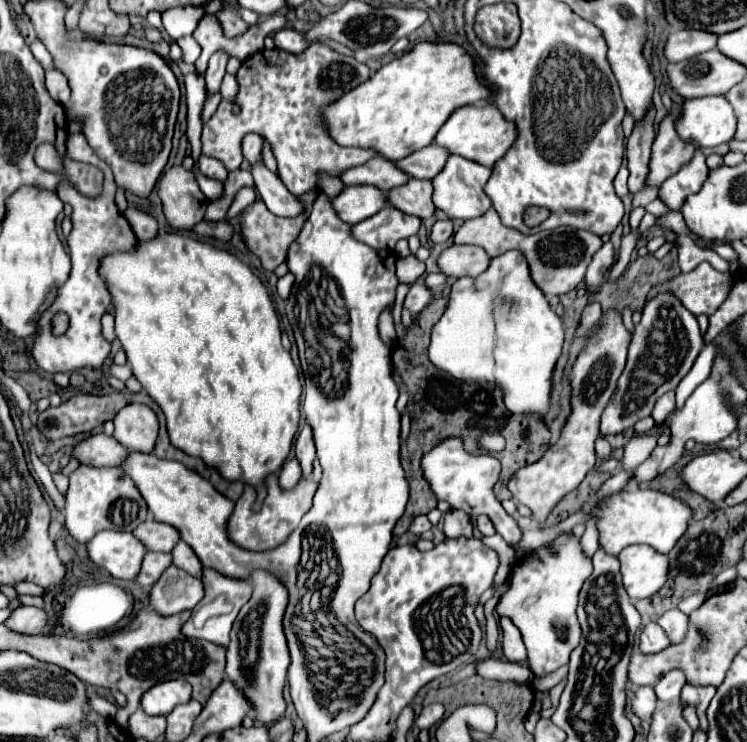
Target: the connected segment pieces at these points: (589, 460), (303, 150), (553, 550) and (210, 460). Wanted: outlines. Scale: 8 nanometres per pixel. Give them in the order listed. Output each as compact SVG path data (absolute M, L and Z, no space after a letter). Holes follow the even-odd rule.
M610 310L604 314L600 332L590 338L586 350L578 356L578 360L572 366L572 414L562 428L562 438L546 450L542 460L528 464L512 474L508 482L508 490L512 492L512 498L524 506L528 506L538 522L544 522L550 510L568 494L572 492L588 474L588 470L594 468L596 454L594 454L594 440L598 438L598 424L600 414L610 402L616 382L624 370L626 364L626 352L630 344L630 332L622 324L622 316L616 310Z
M314 44L302 54L290 54L284 50L262 50L256 52L256 56L250 56L242 62L240 70L236 72L238 80L238 94L232 100L222 100L218 104L218 110L214 116L204 124L202 128L202 154L218 158L226 164L228 170L238 170L244 156L242 156L242 138L248 132L256 132L258 136L266 138L272 146L272 152L278 160L278 172L284 186L294 192L296 196L302 196L306 192L318 190L320 186L320 174L328 176L340 176L340 172L346 172L348 168L364 164L368 158L374 158L374 150L364 148L344 148L332 140L328 134L328 126L324 124L324 108L328 104L334 104L336 98L344 96L344 92L350 92L352 88L364 84L370 78L370 68L362 62L358 62L352 56L342 56L334 52L332 48L324 44ZM234 106L240 108L238 114L234 114Z
M572 532L558 534L552 542L532 550L530 556L518 560L508 578L508 590L496 606L498 616L508 616L520 630L528 650L530 670L540 676L568 664L570 652L580 642L580 624L576 620L578 594L586 578L592 574L592 560L584 556L580 538Z
M158 232L156 238L152 238L152 240L138 240L136 248L132 252L114 252L114 254L104 256L100 260L100 276L106 282L108 292L112 296L114 318L116 318L116 336L122 342L128 362L134 370L134 376L138 378L142 388L148 392L148 396L162 408L162 412L166 416L170 442L176 448L182 448L186 454L198 456L206 464L216 466L226 480L242 480L246 484L256 486L256 490L258 490L256 510L258 510L262 504L260 500L264 500L264 496L266 496L264 494L264 476L278 472L290 452L294 434L298 430L298 420L300 420L298 404L300 404L300 394L302 394L298 370L290 358L290 352L282 348L279 318L274 310L274 302L272 302L266 286L262 284L262 280L256 274L252 274L252 270L234 254L230 254L222 248L216 248L208 242L202 242L198 238L186 236L182 232Z

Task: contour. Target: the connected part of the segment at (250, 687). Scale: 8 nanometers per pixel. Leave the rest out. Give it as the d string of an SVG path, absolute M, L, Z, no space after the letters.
M258 570L252 574L252 598L240 610L230 632L230 646L226 652L226 676L252 704L252 718L262 724L272 724L286 712L284 686L290 654L282 630L282 616L288 604L286 588L268 572Z

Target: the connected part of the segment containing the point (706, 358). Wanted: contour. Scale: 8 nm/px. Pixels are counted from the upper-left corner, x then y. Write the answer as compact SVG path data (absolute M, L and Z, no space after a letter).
M706 344L706 348L700 352L696 364L692 366L692 370L686 374L686 378L678 384L676 388L676 408L680 408L684 404L684 400L690 396L690 392L710 374L710 366L716 354L716 346L714 344Z

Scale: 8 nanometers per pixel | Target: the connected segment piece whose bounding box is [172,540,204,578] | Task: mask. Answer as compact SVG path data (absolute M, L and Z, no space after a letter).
M180 540L180 544L176 544L176 548L172 550L172 558L174 558L174 560L172 560L174 566L178 566L178 568L186 570L188 574L200 578L200 572L204 570L204 566L200 564L198 556L194 554L194 550L192 550L186 542Z

